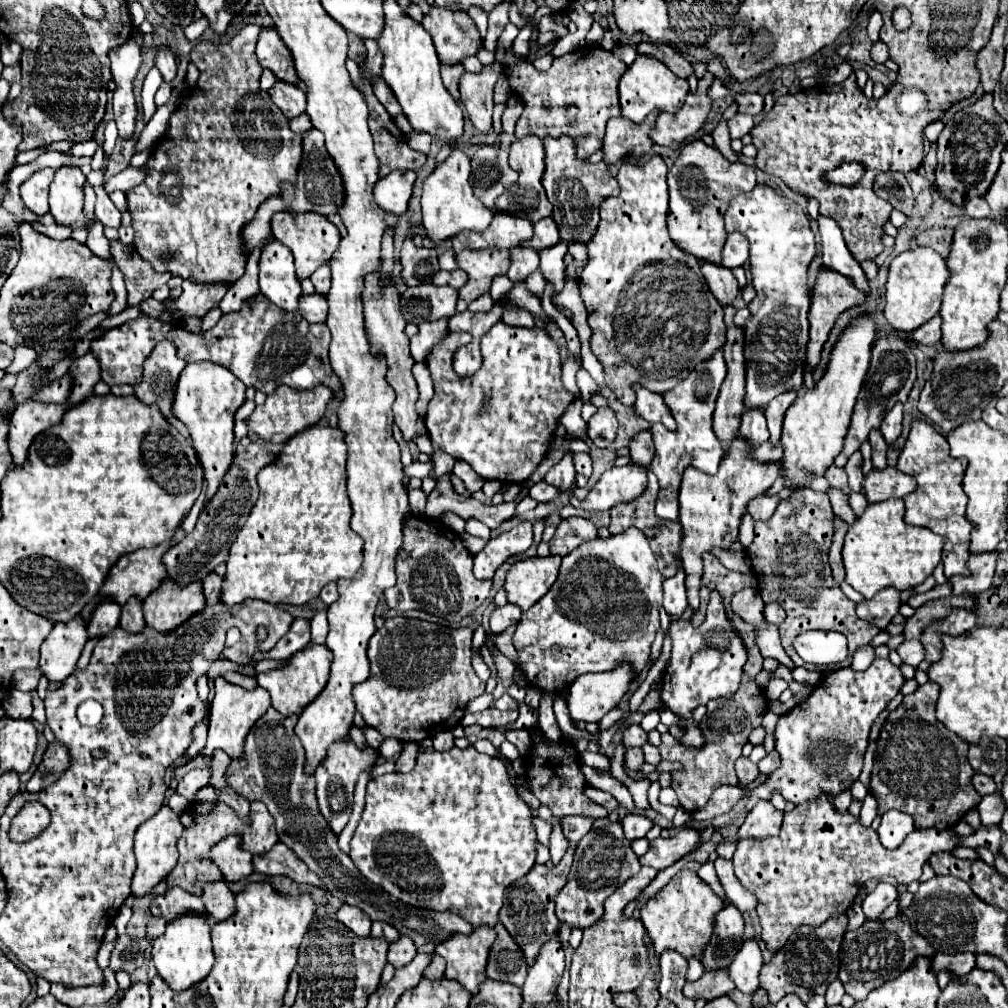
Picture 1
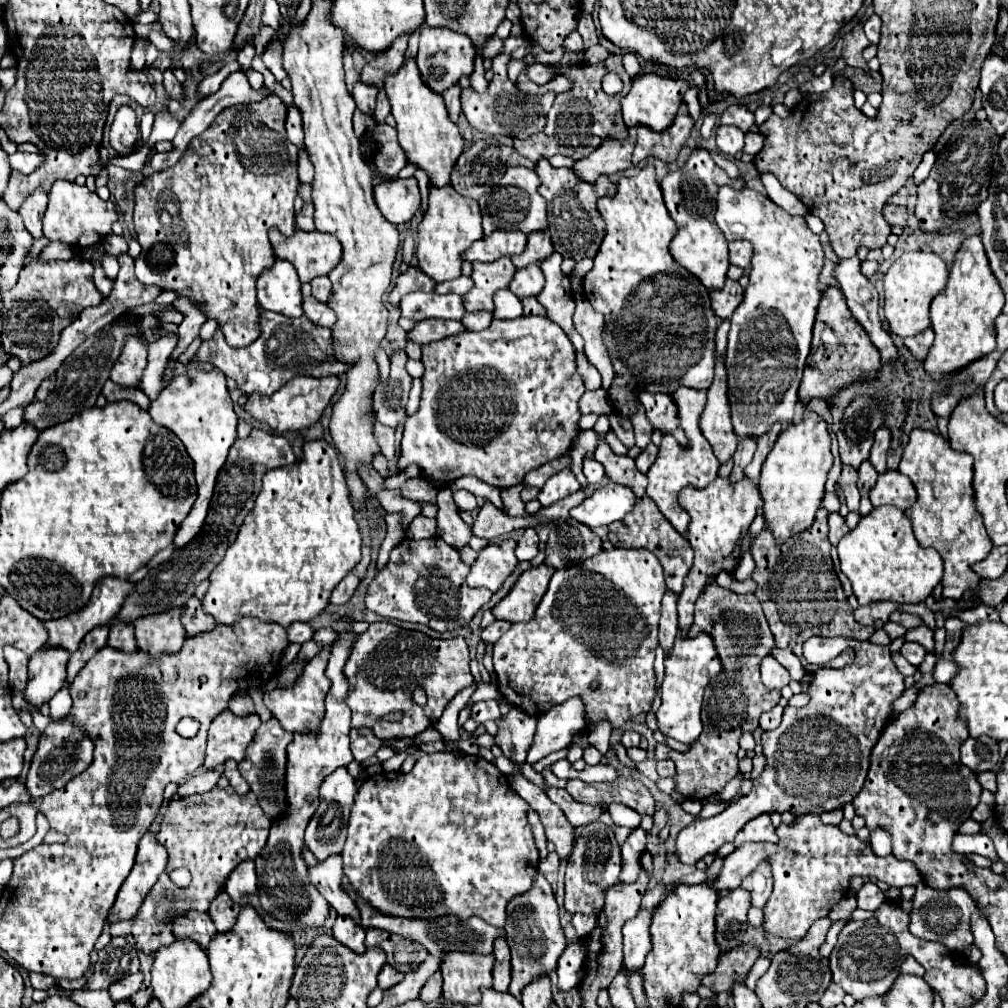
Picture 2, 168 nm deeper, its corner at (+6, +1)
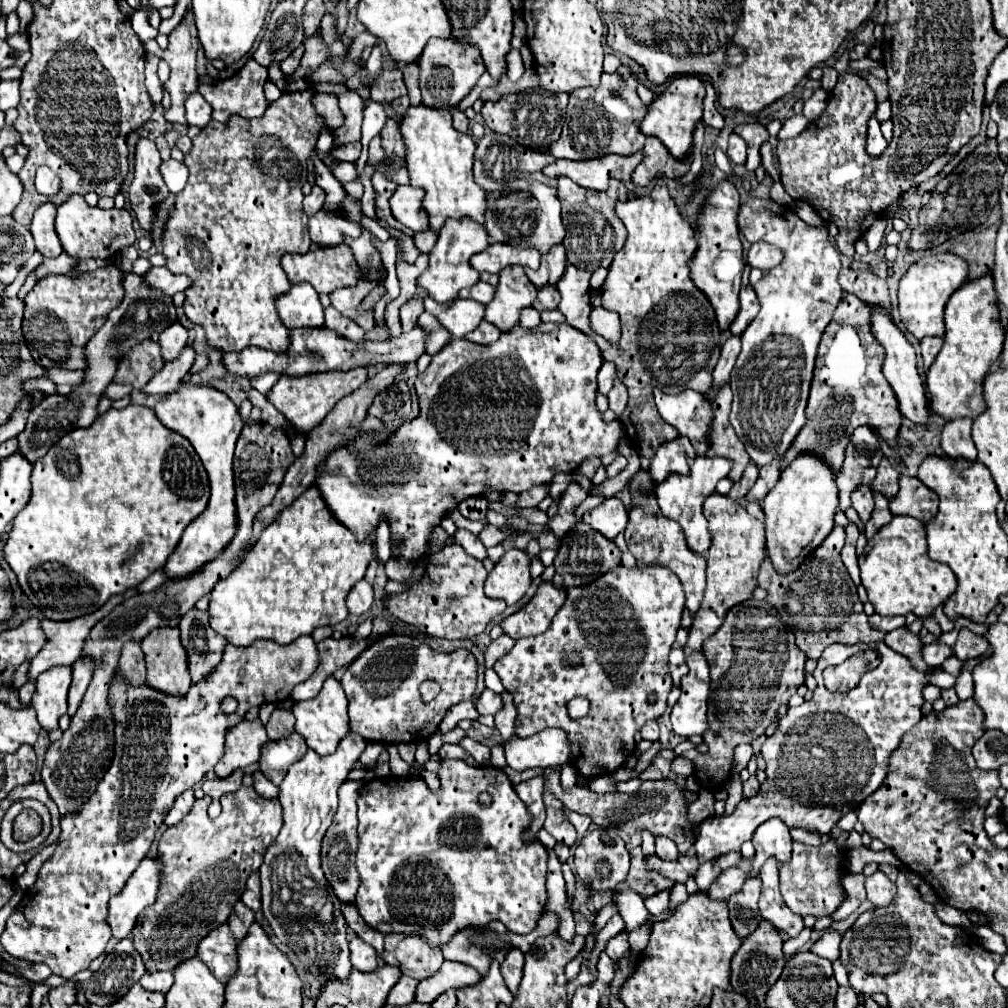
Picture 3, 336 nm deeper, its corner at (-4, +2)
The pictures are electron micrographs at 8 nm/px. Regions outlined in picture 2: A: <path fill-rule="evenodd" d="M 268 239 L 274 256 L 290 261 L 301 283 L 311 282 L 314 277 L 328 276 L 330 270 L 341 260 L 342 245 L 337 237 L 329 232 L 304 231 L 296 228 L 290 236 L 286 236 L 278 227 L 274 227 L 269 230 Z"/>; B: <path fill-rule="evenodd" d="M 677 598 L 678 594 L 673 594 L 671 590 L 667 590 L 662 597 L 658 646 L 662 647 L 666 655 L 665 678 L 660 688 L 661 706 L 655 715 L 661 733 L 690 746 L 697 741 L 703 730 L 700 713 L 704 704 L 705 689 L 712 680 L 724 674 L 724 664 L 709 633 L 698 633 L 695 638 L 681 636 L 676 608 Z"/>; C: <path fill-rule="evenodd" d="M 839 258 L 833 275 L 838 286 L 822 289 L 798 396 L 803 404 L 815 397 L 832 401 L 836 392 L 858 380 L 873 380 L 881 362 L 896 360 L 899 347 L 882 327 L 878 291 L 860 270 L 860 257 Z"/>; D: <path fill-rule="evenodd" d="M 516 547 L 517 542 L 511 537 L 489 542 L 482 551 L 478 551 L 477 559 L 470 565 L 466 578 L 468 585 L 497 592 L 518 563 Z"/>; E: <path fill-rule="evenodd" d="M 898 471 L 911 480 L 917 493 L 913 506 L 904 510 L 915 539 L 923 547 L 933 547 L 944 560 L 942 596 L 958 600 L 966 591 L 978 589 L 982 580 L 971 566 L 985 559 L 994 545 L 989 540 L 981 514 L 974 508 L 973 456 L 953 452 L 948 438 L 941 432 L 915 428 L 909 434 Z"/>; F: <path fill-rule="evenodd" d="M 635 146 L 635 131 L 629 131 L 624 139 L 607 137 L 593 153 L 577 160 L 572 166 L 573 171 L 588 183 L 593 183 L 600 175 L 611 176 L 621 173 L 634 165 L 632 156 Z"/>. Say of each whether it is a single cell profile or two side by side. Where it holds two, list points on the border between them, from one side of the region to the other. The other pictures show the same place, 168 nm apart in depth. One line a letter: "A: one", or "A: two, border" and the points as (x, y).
A: one
B: two, border (679, 633), (674, 638), (669, 651), (665, 654)
C: two, border (838, 286), (844, 296), (846, 305), (872, 344), (879, 351), (879, 357), (882, 360)
D: one
E: one
F: one

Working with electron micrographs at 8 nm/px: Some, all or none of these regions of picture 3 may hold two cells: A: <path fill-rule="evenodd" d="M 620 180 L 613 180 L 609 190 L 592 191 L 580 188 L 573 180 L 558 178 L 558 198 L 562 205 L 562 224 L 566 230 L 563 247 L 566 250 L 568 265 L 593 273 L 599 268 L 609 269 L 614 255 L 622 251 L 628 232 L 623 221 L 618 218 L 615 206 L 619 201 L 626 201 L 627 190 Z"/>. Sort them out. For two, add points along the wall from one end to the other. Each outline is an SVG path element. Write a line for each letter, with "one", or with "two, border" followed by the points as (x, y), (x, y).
A: one

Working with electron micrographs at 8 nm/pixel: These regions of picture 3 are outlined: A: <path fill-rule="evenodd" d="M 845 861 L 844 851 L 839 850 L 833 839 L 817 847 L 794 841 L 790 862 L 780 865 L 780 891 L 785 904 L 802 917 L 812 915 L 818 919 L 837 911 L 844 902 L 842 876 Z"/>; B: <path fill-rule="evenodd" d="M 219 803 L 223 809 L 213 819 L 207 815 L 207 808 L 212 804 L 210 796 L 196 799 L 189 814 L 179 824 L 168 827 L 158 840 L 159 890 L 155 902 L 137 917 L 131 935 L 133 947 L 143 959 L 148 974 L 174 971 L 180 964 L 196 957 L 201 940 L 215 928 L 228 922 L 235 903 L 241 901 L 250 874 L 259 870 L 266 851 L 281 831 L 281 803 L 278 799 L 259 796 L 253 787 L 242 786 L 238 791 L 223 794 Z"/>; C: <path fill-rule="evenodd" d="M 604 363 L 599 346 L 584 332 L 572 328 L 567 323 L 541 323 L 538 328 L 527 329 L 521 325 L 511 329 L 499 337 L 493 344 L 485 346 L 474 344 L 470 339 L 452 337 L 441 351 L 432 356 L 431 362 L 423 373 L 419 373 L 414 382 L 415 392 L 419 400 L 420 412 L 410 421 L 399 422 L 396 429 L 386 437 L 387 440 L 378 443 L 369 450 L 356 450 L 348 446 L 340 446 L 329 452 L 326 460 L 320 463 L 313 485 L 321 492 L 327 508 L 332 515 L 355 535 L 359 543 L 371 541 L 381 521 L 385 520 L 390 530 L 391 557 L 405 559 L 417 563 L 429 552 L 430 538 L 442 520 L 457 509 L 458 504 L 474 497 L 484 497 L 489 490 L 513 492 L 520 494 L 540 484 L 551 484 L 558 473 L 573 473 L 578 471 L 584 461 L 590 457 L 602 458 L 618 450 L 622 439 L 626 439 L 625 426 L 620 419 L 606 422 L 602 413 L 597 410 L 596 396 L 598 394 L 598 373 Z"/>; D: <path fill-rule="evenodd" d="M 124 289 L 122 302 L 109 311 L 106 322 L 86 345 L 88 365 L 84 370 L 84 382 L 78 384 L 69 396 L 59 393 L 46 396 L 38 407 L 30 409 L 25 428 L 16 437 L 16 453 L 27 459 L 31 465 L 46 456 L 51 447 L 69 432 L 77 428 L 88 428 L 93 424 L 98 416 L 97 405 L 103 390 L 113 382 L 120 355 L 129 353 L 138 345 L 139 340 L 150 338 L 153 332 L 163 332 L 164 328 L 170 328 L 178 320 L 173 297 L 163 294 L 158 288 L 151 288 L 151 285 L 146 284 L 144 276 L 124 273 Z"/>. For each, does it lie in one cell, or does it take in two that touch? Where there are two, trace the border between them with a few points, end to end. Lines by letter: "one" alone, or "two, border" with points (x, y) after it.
A: one
B: one
C: one
D: one

